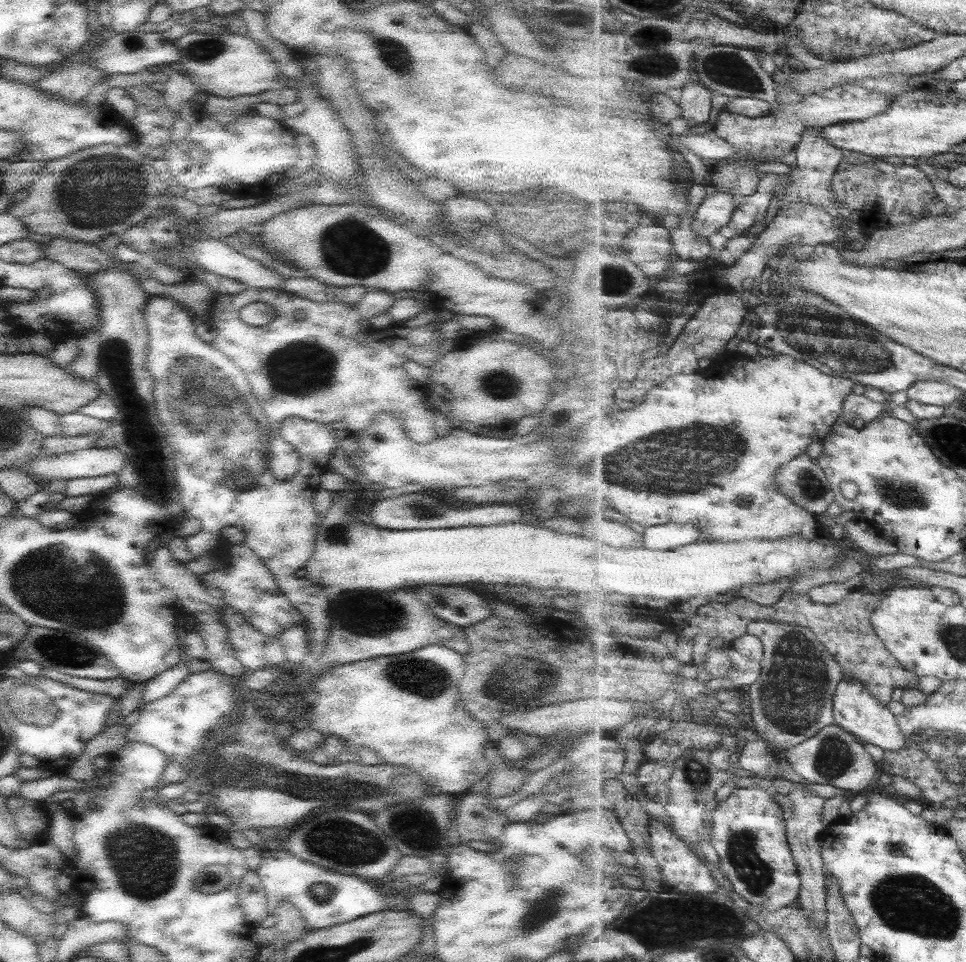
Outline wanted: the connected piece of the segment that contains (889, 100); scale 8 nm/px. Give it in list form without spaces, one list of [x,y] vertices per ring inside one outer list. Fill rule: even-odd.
[[[857,82],[846,83],[808,95],[802,102],[796,104],[775,104],[771,114],[762,117],[734,114],[729,108],[726,109],[722,103],[717,108],[713,128],[718,136],[731,142],[742,152],[762,154],[764,150],[770,150],[772,157],[784,156],[792,150],[796,150],[806,129],[810,127],[824,129],[842,122],[868,120],[873,116],[880,116],[888,112],[894,103],[895,100],[890,95],[874,92]]]

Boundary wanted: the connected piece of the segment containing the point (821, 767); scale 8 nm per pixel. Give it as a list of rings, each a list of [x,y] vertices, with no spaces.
[[[836,724],[823,728],[814,738],[789,748],[783,756],[808,783],[832,784],[844,790],[856,790],[860,794],[870,790],[870,784],[882,771],[882,765],[868,753],[864,742],[852,731]]]

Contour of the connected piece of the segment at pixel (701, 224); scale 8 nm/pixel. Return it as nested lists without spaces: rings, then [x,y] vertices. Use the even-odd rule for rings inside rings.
[[[716,192],[700,206],[695,218],[695,231],[699,236],[710,238],[731,223],[738,208],[735,196],[728,192]]]

